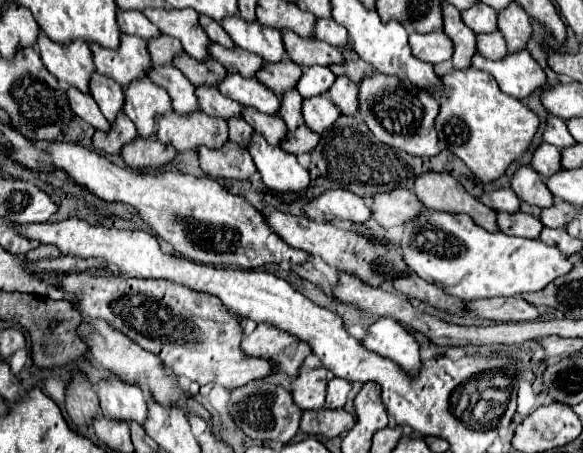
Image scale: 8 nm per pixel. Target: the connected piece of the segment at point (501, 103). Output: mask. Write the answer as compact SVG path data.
M474 66L468 70L452 70L450 74L442 76L442 84L446 84L446 100L440 102L440 114L436 118L436 130L438 130L440 142L446 148L450 148L458 158L462 158L480 182L490 184L490 182L498 180L508 170L508 166L514 160L522 158L524 152L530 148L534 134L540 126L540 118L520 100L506 96L490 74L486 74Z

